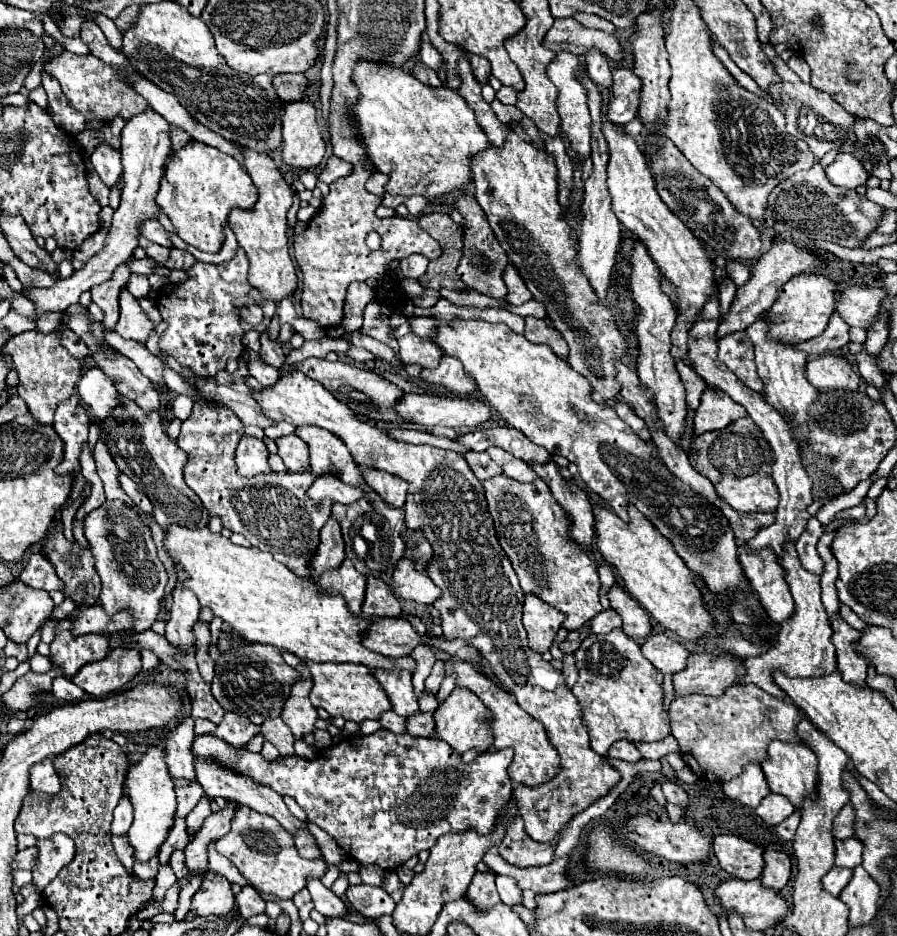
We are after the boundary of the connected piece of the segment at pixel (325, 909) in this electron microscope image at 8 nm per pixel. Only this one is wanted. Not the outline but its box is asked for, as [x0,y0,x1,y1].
[307,879,349,919]

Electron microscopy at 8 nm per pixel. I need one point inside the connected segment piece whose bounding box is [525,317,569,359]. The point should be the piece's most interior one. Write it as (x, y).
(537, 331)

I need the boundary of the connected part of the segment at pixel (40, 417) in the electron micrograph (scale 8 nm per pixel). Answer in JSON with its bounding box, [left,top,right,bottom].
[5,331,81,425]

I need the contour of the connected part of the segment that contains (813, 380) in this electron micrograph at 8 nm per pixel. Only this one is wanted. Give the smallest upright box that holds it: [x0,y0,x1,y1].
[807,355,861,391]

